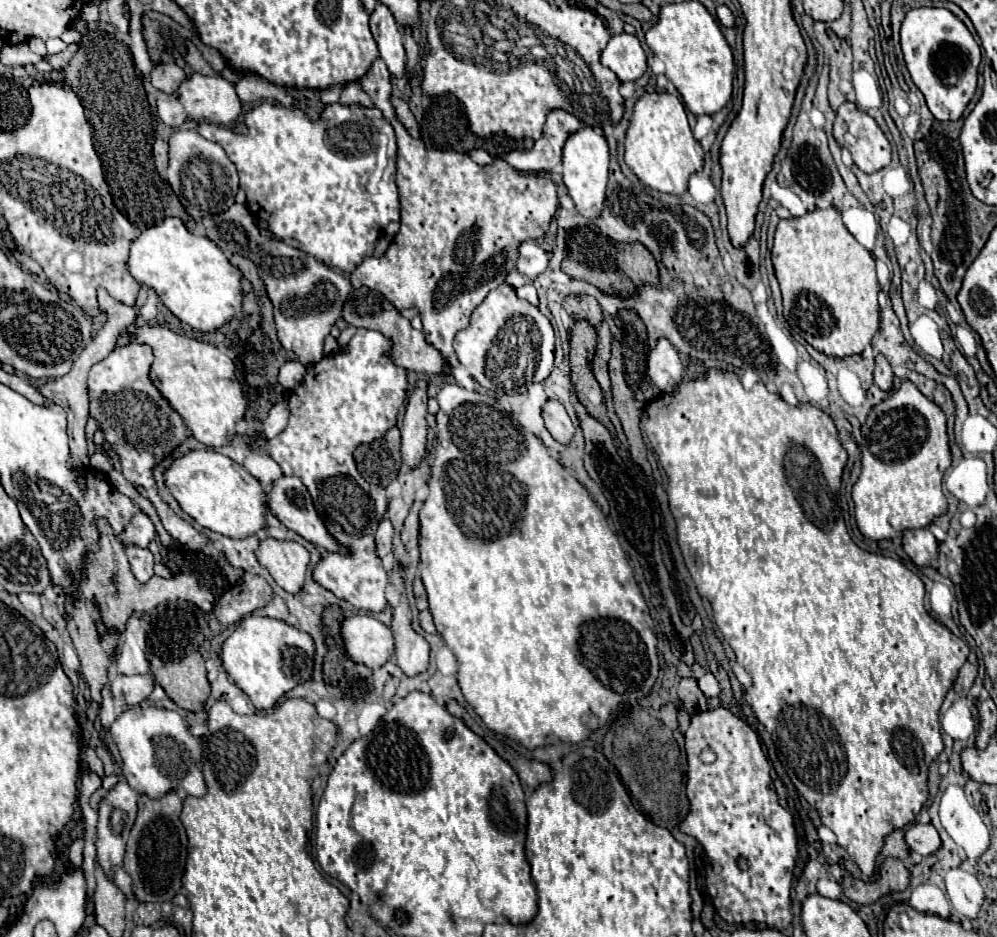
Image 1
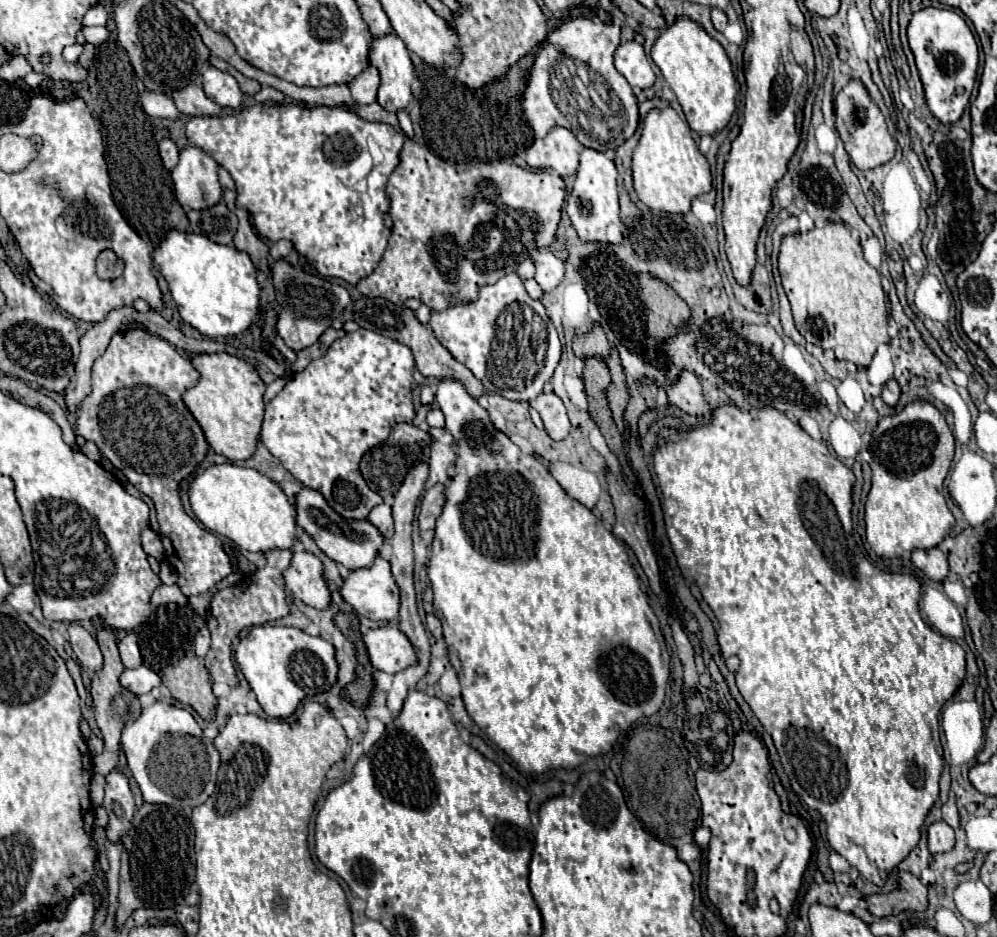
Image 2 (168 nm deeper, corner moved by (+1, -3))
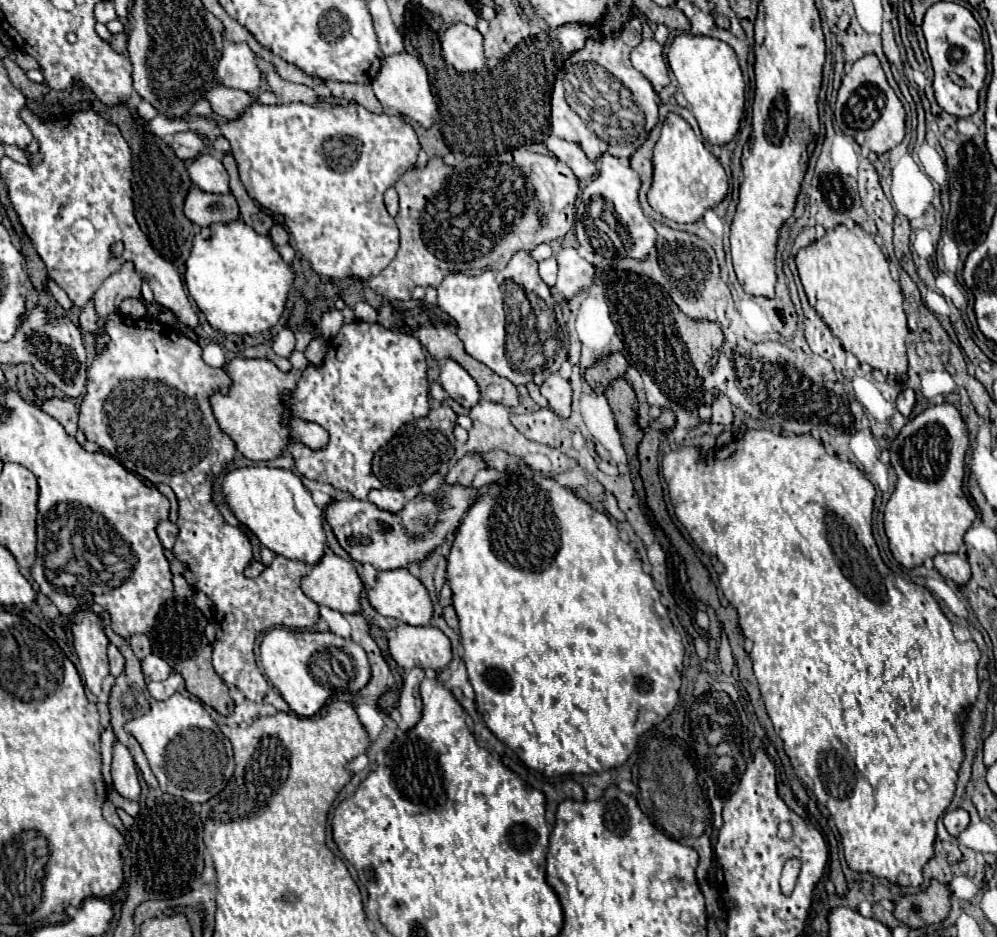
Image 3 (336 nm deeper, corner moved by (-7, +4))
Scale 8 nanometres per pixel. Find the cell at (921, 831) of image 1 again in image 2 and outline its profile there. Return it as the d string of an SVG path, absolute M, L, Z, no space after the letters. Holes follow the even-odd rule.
M938 821L928 827L928 849L932 855L942 853L942 851L950 851L954 847L954 843L956 843L954 829L948 823Z

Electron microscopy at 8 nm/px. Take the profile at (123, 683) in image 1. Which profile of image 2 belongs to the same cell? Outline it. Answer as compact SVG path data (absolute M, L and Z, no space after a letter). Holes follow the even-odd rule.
M138 667L138 669L124 669L120 683L122 687L130 689L136 695L144 695L144 693L150 693L154 687L160 687L162 681L152 669Z

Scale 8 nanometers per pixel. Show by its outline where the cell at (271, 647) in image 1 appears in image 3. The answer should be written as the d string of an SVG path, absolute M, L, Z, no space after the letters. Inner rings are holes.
M266 630L260 644L260 664L264 676L298 716L314 716L330 696L338 692L358 692L370 680L370 666L362 646L332 632Z

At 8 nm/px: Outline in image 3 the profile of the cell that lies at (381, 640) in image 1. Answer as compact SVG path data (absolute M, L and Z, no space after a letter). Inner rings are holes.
M400 624L388 640L388 648L396 664L404 670L420 666L438 672L452 660L450 640L434 626Z

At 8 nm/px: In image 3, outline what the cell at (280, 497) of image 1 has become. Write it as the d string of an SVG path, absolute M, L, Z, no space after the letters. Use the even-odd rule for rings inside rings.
M442 484L434 492L434 498L420 494L418 508L406 506L402 510L402 528L400 528L400 514L390 514L378 510L370 502L342 496L328 504L326 522L336 534L340 546L352 556L352 560L362 564L372 564L376 570L396 570L396 568L406 568L410 562L424 560L436 546L440 546L446 540L448 532L456 530L476 494L478 490L474 488L462 488L450 484Z

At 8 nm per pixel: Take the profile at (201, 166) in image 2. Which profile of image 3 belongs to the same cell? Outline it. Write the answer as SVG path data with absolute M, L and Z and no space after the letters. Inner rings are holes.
M202 152L192 164L188 166L190 180L196 188L210 192L210 194L228 194L228 174L220 160L216 160L212 154Z

